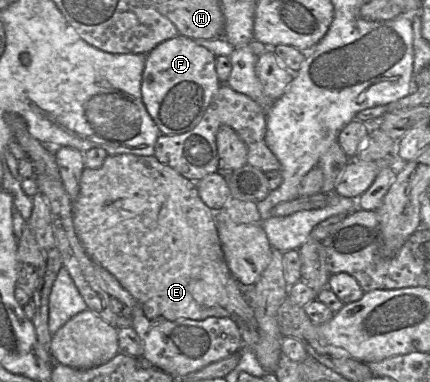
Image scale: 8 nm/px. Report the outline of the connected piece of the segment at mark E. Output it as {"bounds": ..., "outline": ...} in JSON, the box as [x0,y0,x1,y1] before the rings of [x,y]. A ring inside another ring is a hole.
{"bounds":[72,155,255,321],"outline":[[[108,155],[101,167],[97,169],[85,168],[80,179],[79,194],[72,203],[72,218],[78,239],[90,259],[111,273],[143,305],[145,312],[151,312],[170,321],[180,319],[204,320],[209,317],[231,318],[234,321],[255,321],[255,314],[245,298],[244,288],[232,275],[224,258],[217,229],[217,214],[215,215],[215,212],[202,201],[193,181],[183,177],[171,167],[162,164],[154,155]]]}

